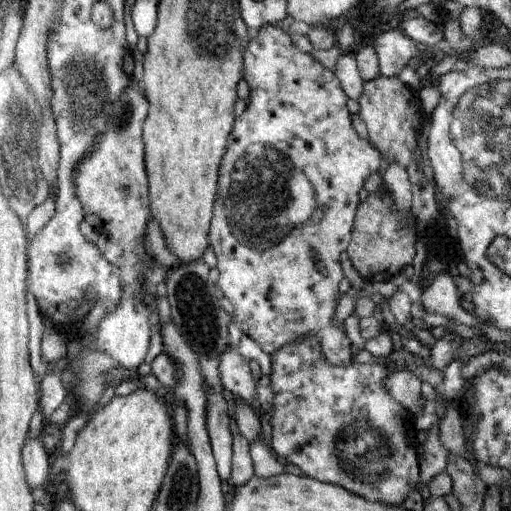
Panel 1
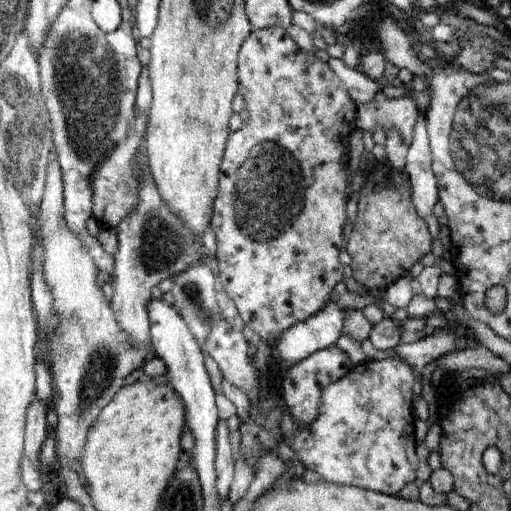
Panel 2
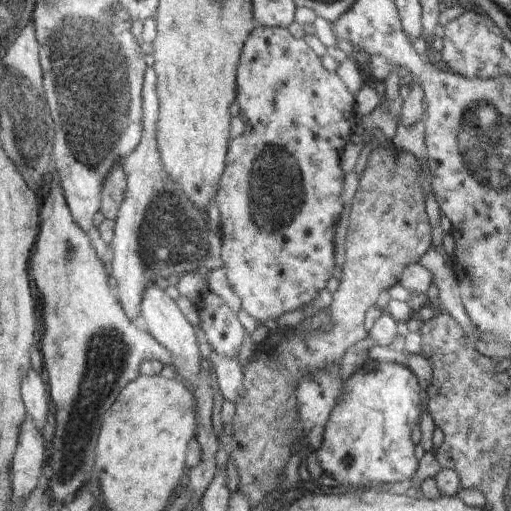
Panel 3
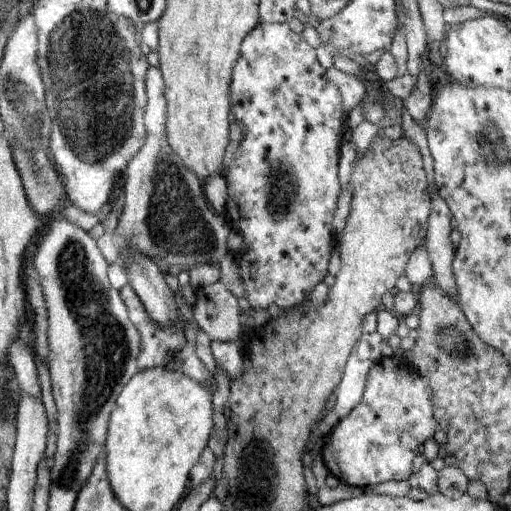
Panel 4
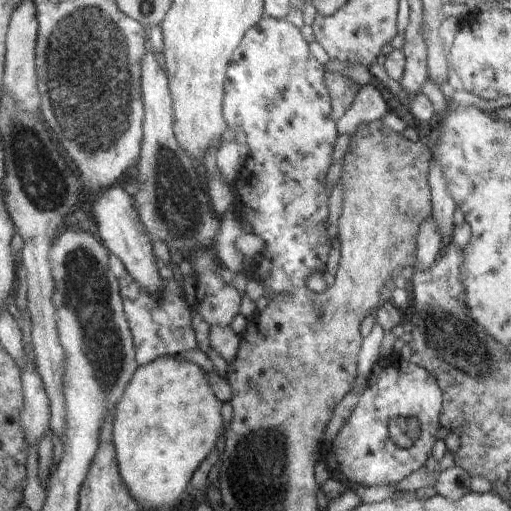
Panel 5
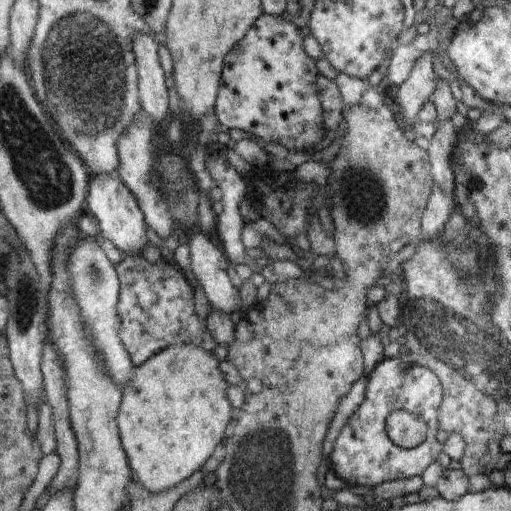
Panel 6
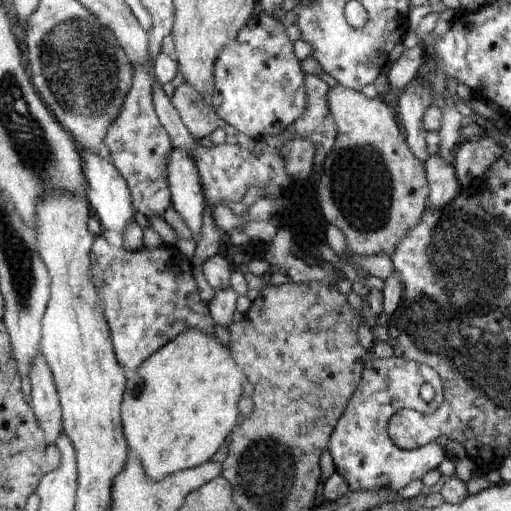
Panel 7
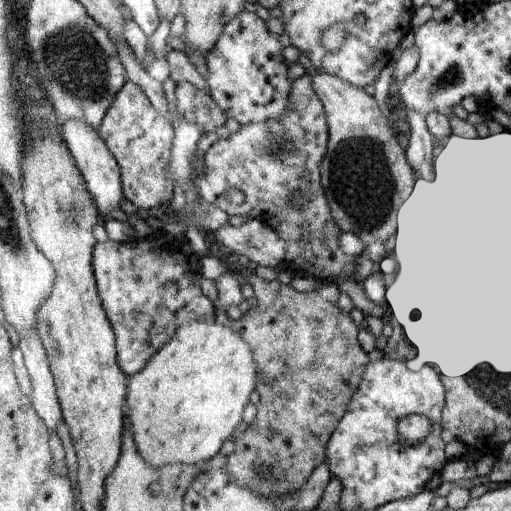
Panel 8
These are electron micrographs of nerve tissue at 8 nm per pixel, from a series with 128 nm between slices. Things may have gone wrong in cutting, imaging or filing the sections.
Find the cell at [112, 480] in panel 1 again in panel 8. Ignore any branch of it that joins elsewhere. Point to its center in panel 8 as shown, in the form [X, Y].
[181, 409]

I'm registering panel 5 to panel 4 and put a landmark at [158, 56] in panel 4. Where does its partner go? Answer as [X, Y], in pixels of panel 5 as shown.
[158, 56]

